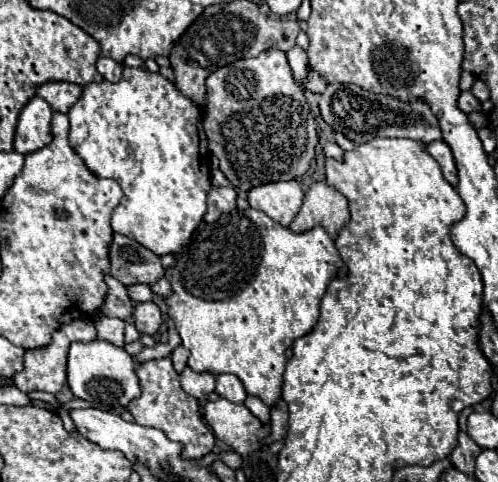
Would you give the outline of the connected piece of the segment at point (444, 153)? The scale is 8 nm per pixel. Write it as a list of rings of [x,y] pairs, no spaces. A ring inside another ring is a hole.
[[[438,140],[438,142],[430,142],[426,148],[428,148],[428,152],[436,158],[436,162],[440,164],[444,178],[446,178],[452,186],[456,186],[456,184],[458,184],[458,172],[456,172],[456,162],[454,162],[454,156],[452,156],[450,146],[448,146],[446,142]]]

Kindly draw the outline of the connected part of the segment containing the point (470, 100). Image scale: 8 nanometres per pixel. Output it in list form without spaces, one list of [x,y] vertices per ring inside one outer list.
[[[460,92],[458,96],[458,108],[464,112],[464,114],[470,114],[474,110],[482,110],[480,108],[480,102],[474,98],[472,92]]]

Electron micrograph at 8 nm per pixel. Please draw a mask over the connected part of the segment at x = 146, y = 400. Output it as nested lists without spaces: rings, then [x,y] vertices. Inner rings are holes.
[[[160,358],[160,360],[144,362],[142,366],[138,366],[136,374],[140,378],[142,394],[140,394],[140,398],[136,398],[128,404],[128,410],[136,418],[136,422],[142,426],[152,426],[152,428],[164,430],[170,440],[182,440],[184,452],[188,452],[188,456],[196,456],[196,458],[206,456],[212,450],[216,438],[202,420],[198,400],[182,390],[180,376],[172,368],[172,360]]]

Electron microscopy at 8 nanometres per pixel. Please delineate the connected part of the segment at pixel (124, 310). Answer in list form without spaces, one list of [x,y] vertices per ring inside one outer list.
[[[110,274],[104,276],[104,282],[108,282],[108,294],[94,318],[98,320],[102,316],[110,316],[110,318],[120,318],[120,320],[130,320],[134,306],[126,294],[126,286],[120,284],[116,278],[112,278]]]

